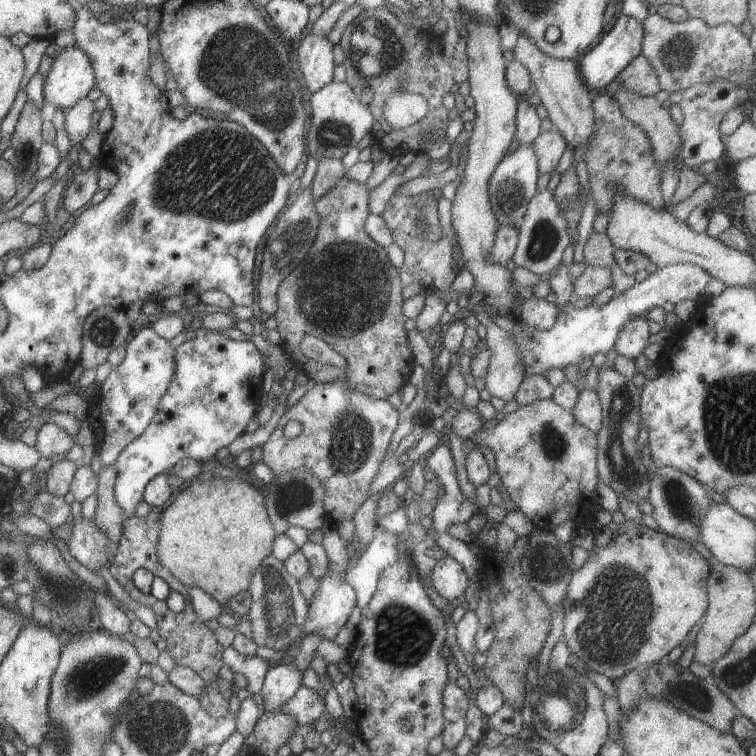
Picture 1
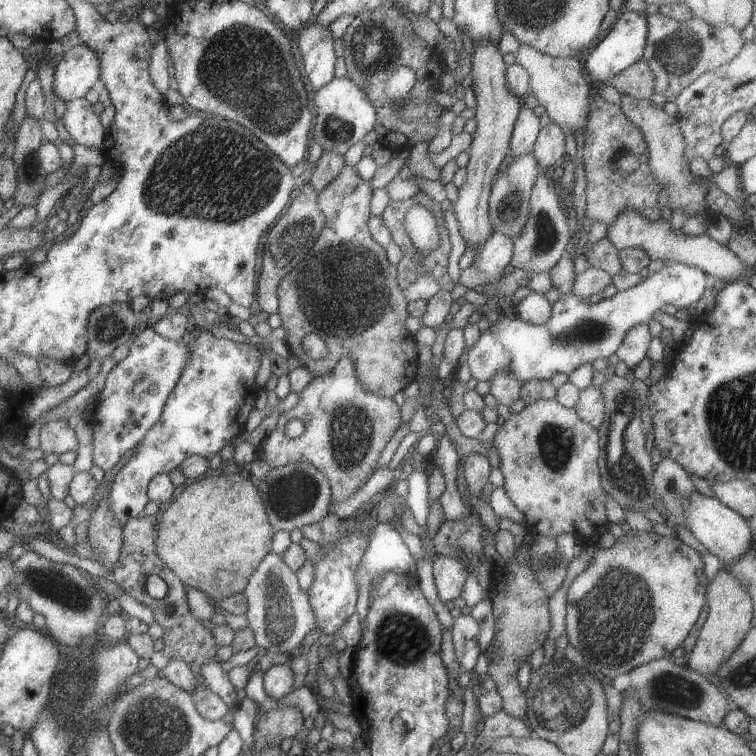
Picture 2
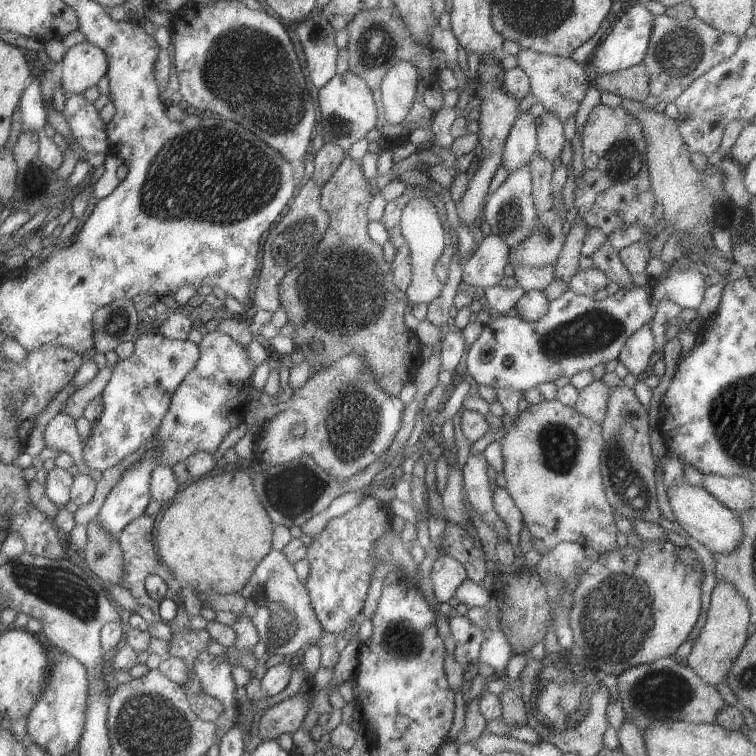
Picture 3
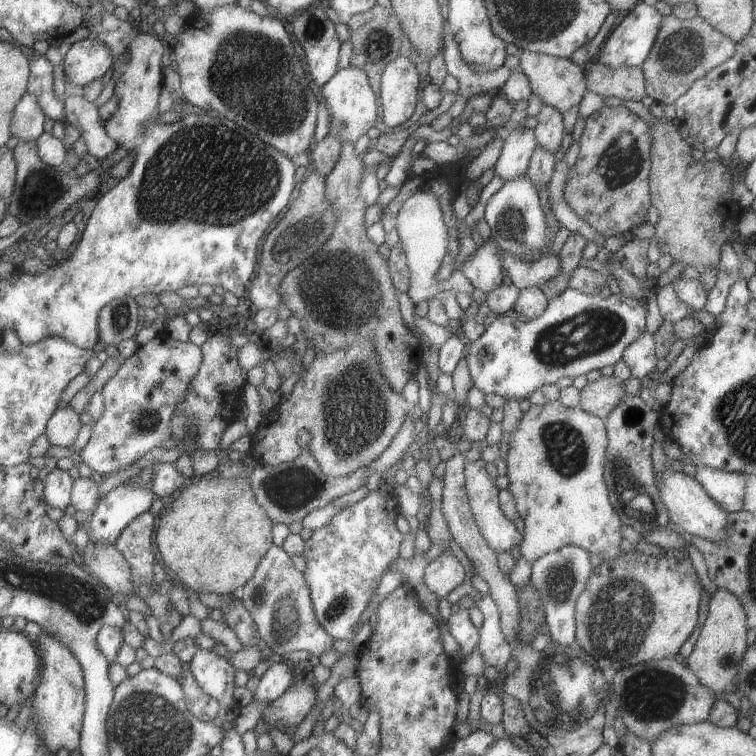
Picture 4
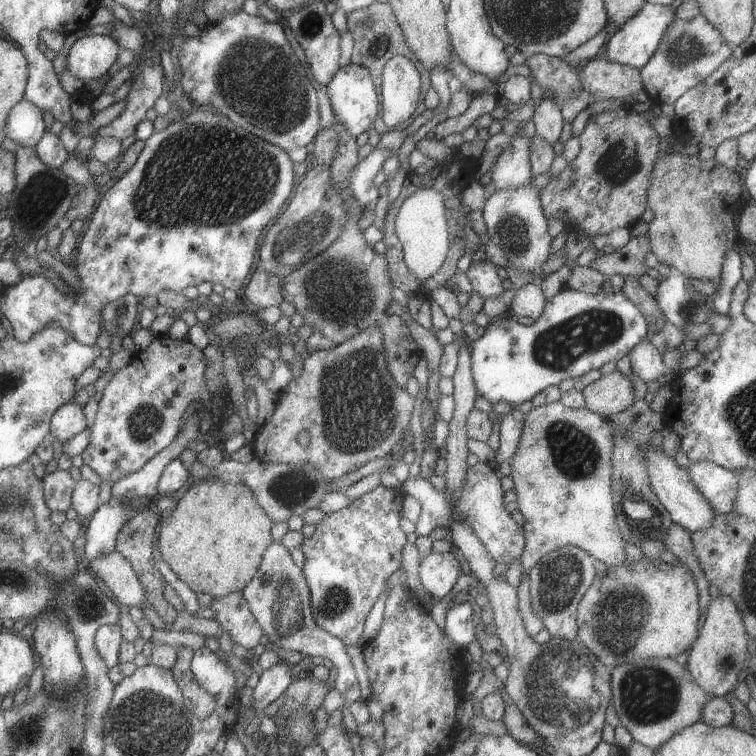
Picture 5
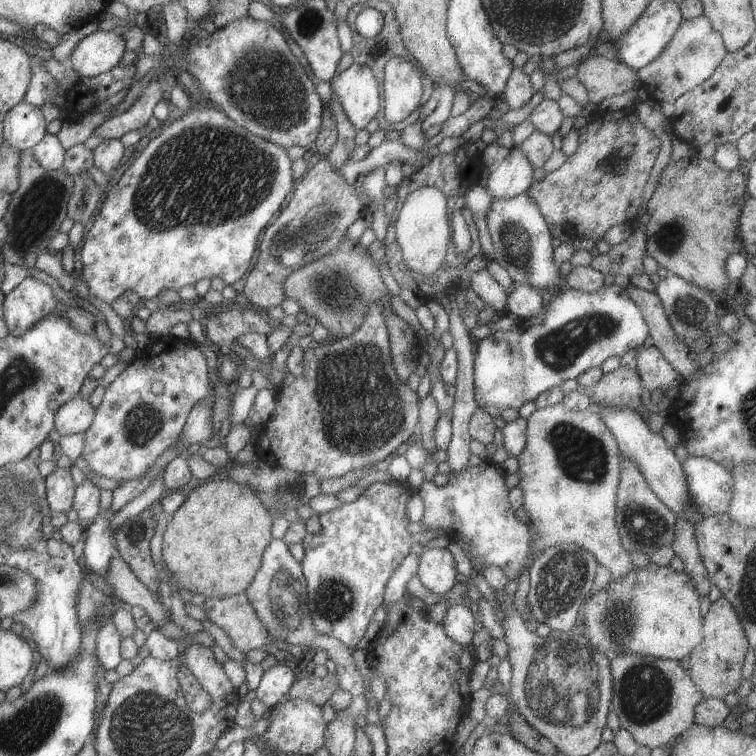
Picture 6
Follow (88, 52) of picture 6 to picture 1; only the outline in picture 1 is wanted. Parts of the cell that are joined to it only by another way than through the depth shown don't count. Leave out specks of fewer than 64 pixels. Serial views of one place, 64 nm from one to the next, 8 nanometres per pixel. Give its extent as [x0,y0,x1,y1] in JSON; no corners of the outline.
[45,46,98,112]

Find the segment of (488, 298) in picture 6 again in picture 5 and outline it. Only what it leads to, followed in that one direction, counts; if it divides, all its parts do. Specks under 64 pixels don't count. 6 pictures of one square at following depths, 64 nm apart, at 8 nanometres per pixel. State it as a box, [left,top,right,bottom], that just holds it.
[463,258,504,299]

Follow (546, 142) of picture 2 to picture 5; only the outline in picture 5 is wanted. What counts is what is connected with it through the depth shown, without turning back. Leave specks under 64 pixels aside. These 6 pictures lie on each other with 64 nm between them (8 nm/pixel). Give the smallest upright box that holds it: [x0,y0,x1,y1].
[531,99,563,146]

